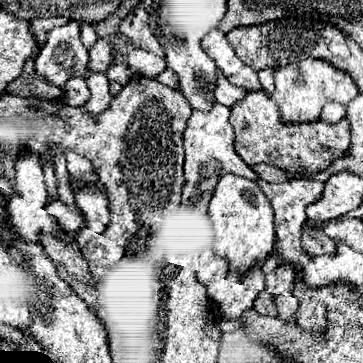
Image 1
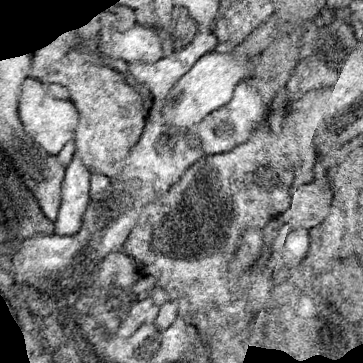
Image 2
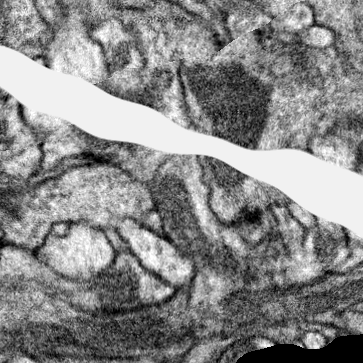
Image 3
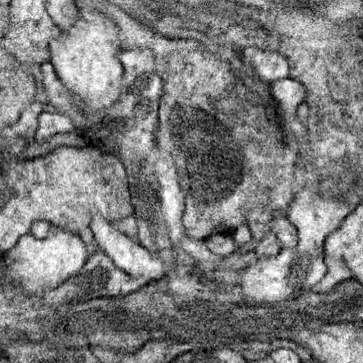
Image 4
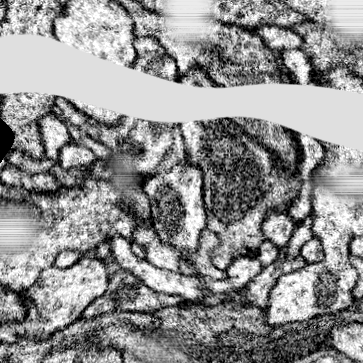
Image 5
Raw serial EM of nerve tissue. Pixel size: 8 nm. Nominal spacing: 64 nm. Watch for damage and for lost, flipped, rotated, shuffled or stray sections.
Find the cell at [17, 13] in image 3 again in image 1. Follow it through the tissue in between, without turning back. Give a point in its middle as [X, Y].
[311, 315]

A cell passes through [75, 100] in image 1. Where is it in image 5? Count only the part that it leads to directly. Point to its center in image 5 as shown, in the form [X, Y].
[313, 251]

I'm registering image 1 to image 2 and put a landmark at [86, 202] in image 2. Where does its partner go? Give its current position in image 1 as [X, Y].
[221, 71]

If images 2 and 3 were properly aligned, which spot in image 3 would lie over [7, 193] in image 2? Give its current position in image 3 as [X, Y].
[132, 335]

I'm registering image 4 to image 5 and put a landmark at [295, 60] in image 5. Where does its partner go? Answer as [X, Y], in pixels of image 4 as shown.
[283, 90]

